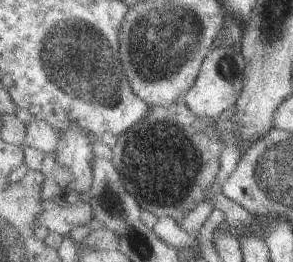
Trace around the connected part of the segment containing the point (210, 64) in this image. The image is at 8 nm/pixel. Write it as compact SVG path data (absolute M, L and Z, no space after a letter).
M240 45L221 46L210 52L198 77L197 84L181 98L181 101L190 105L198 117L218 118L226 109L236 108L241 93L245 89L245 54Z

